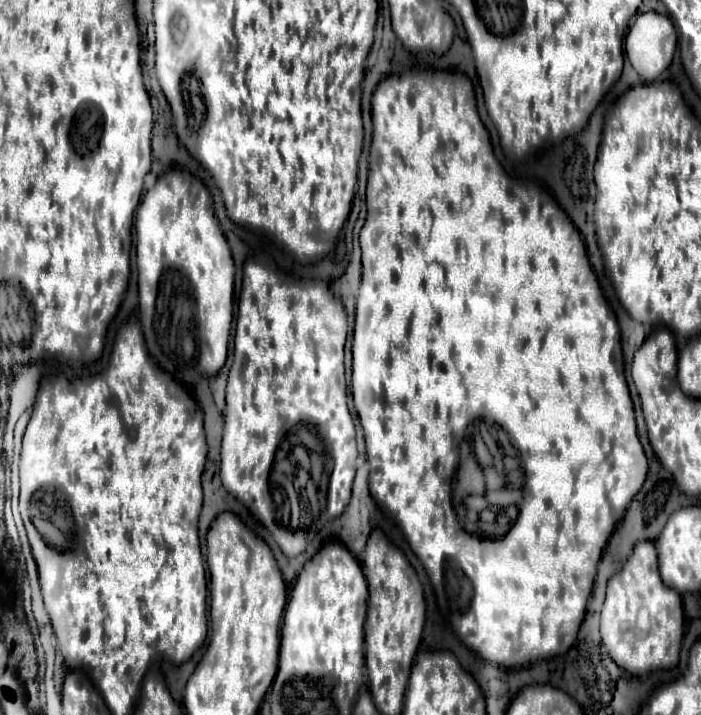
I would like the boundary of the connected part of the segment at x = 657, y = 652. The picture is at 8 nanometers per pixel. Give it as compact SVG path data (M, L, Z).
M639 542L621 572L607 582L607 598L601 610L601 640L611 660L633 676L675 668L679 664L683 626L681 594L661 582L655 544Z

